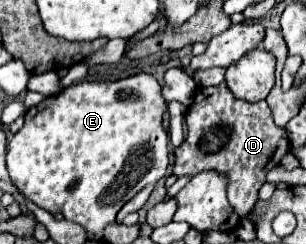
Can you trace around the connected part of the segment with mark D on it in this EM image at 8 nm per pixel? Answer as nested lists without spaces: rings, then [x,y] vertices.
[[[226,84],[214,88],[198,88],[194,102],[186,112],[188,136],[174,150],[174,174],[198,174],[202,170],[218,170],[230,176],[228,202],[238,216],[248,216],[248,210],[258,200],[258,190],[266,182],[266,174],[280,166],[280,160],[290,152],[286,128],[278,128],[264,100],[238,100]]]

